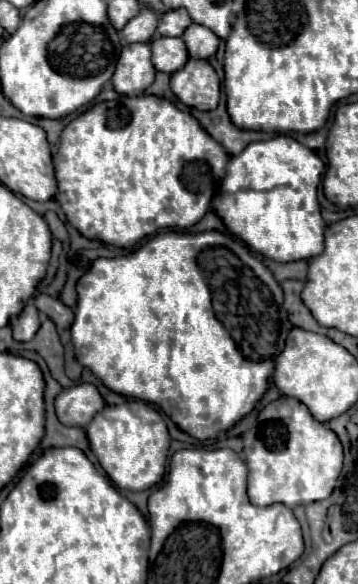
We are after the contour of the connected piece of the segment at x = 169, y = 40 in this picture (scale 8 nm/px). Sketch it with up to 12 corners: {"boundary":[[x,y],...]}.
{"boundary":[[158,37],[150,43],[156,71],[174,73],[188,61],[178,37]]}

